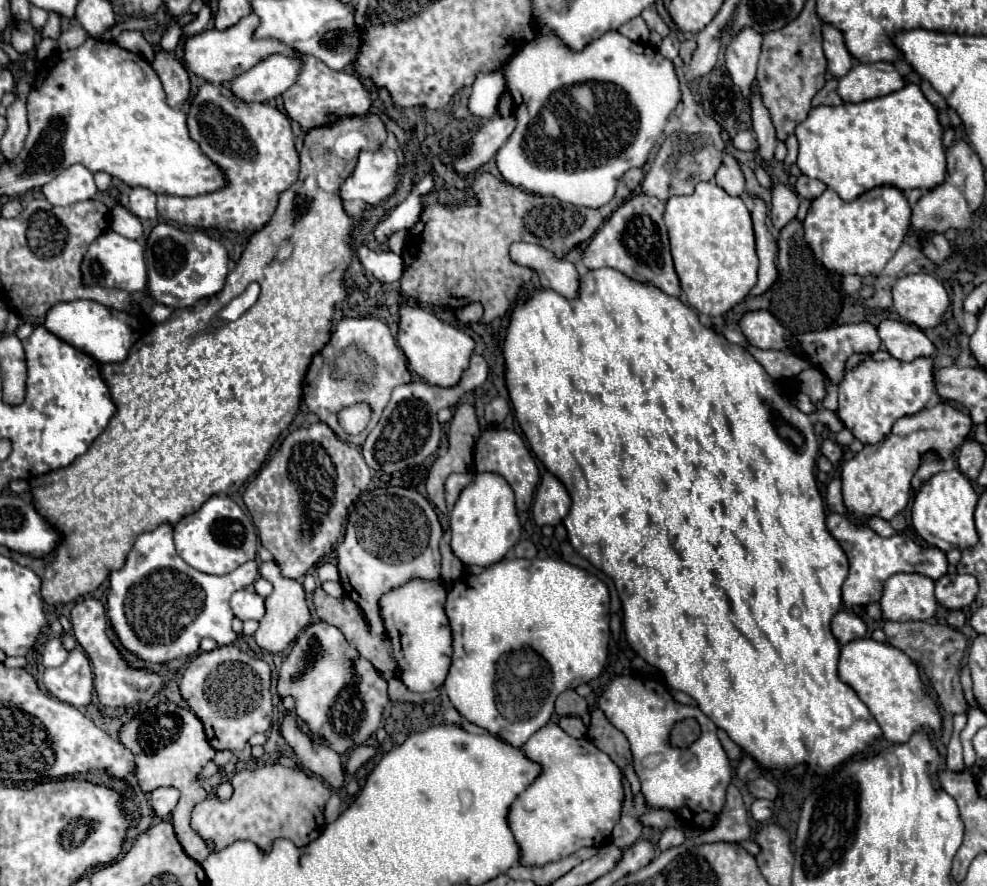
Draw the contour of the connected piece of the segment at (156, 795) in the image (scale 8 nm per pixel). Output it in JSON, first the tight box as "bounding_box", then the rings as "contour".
{"bounding_box":[149,788,179,818],"contour":[[[157,788],[149,794],[149,798],[151,798],[151,806],[153,806],[155,816],[169,818],[173,808],[177,806],[179,790],[175,790],[175,788]]]}

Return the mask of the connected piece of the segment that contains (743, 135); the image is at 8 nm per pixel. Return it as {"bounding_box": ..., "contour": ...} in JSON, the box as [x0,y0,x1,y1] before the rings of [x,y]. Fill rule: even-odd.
{"bounding_box":[731,130,758,151],"contour":[[[741,130],[731,137],[731,144],[741,151],[757,151],[758,143],[752,131]]]}

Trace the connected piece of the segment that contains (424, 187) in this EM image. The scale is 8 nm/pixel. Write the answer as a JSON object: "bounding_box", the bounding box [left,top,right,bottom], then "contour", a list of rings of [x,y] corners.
{"bounding_box":[373,174,435,244],"contour":[[[427,174],[419,180],[419,184],[413,186],[413,190],[409,192],[409,196],[395,208],[389,212],[389,216],[385,220],[381,220],[377,224],[377,228],[373,230],[373,236],[379,244],[387,244],[387,240],[403,230],[403,228],[413,228],[419,218],[421,218],[421,212],[423,212],[423,198],[429,196],[435,188],[435,180],[433,180],[433,174]]]}

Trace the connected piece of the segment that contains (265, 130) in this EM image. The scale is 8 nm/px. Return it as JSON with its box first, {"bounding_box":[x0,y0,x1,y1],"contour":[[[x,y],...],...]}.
{"bounding_box":[157,84,299,232],"contour":[[[203,84],[191,104],[189,110],[189,134],[195,138],[195,142],[201,144],[201,150],[219,164],[229,176],[229,186],[225,190],[195,196],[195,198],[181,198],[181,196],[169,196],[169,194],[157,194],[157,210],[159,216],[165,220],[175,220],[179,224],[187,224],[193,228],[227,228],[235,232],[255,232],[261,230],[273,216],[277,208],[277,200],[281,192],[285,192],[299,174],[299,156],[295,152],[295,134],[291,130],[291,122],[285,114],[281,114],[273,106],[265,106],[259,102],[239,102],[239,108],[235,106],[233,98],[227,98],[221,94],[221,86]]]}

